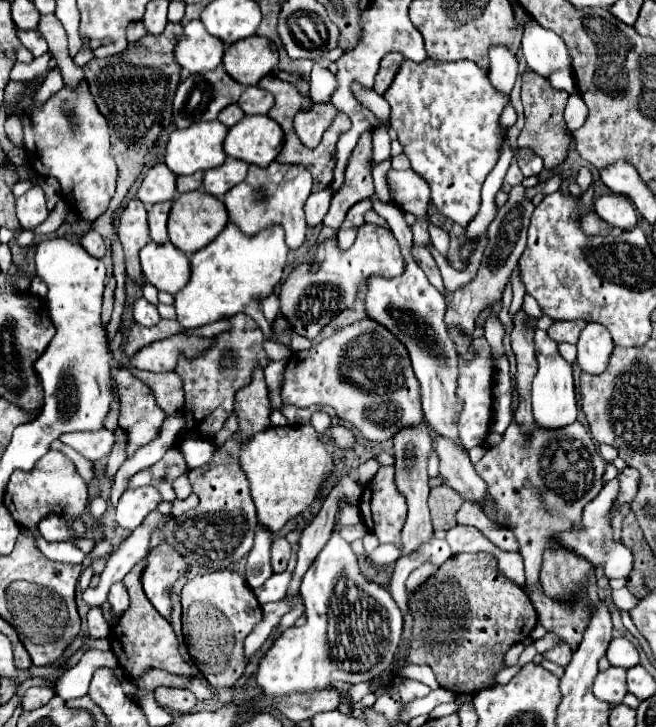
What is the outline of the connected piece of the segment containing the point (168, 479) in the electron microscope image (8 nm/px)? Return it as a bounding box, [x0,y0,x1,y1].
[129,446,187,502]

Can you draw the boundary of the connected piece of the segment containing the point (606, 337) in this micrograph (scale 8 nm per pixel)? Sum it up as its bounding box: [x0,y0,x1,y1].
[577,324,613,374]

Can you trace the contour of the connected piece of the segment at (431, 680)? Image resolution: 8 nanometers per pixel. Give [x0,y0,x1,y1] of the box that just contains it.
[401,666,439,690]

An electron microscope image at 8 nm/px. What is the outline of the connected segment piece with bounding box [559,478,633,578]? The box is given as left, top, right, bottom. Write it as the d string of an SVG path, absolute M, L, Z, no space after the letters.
M617 478L609 484L603 486L599 496L591 500L585 510L583 510L583 530L569 530L569 532L559 532L561 544L567 546L569 550L575 550L577 554L589 558L593 566L601 566L607 574L607 578L627 578L629 572L633 570L633 552L625 548L623 544L617 544L611 534L611 526L607 522L607 512L613 506L613 500L617 498Z

